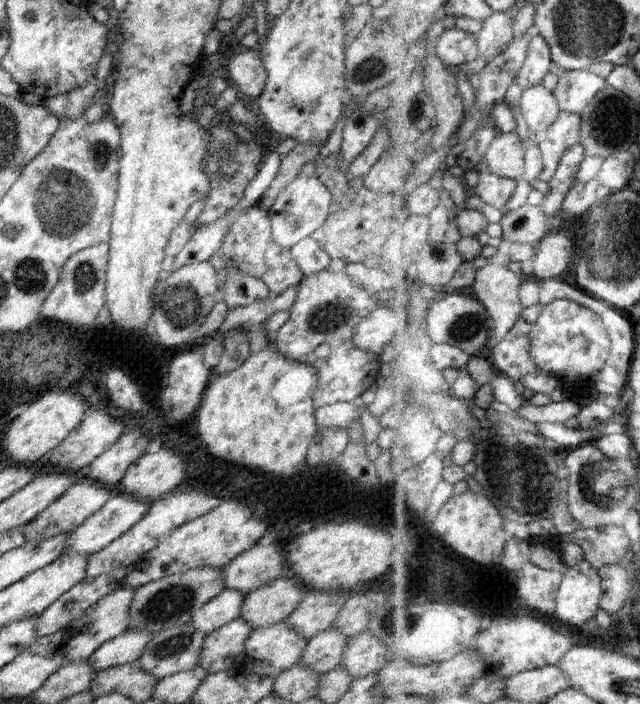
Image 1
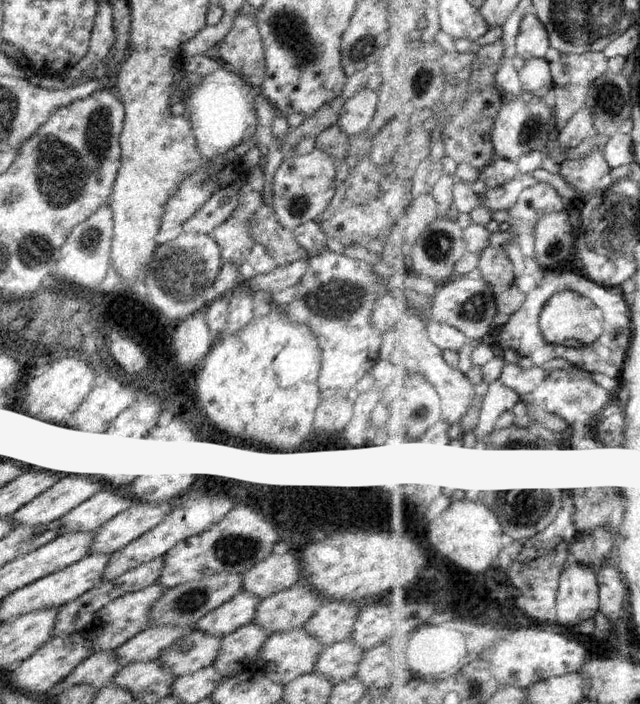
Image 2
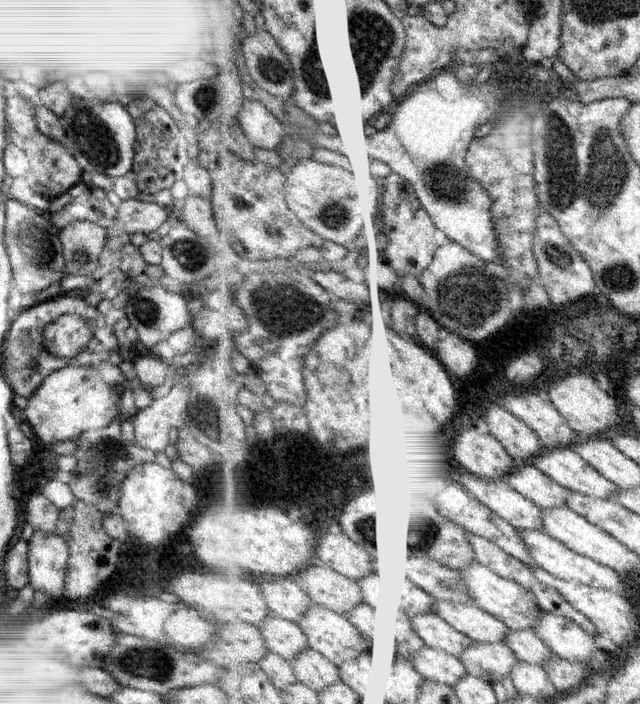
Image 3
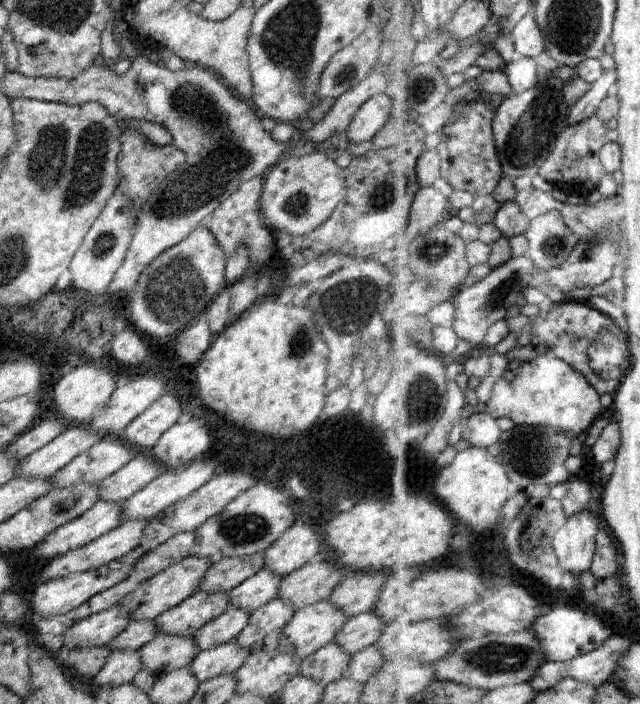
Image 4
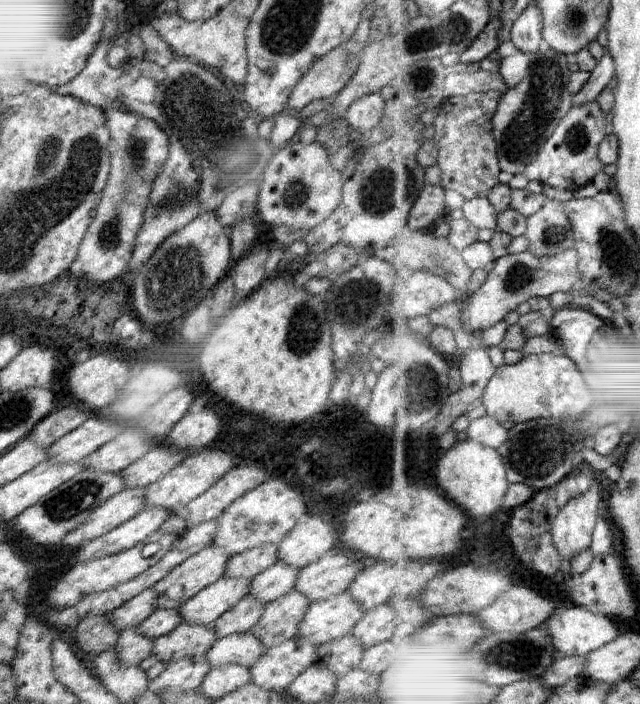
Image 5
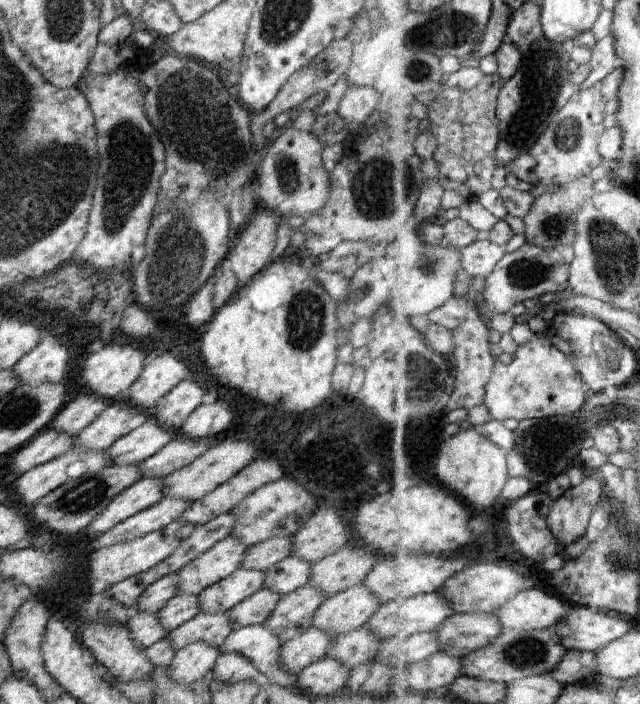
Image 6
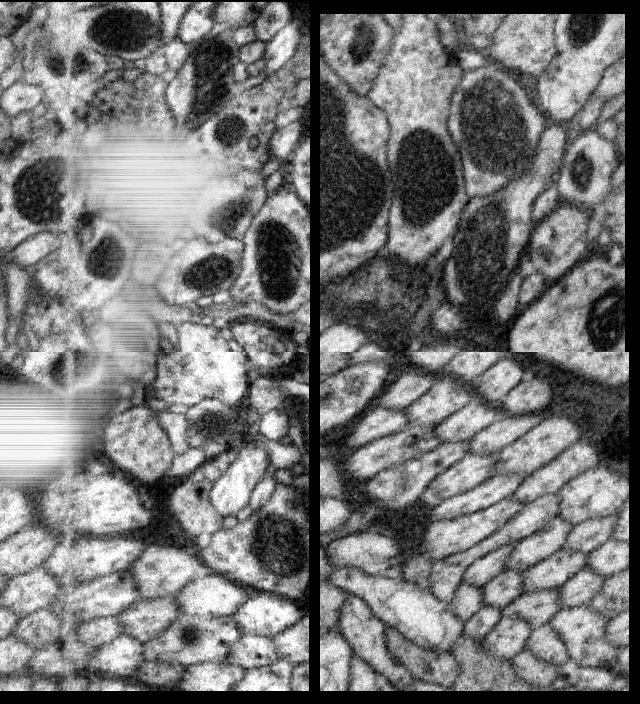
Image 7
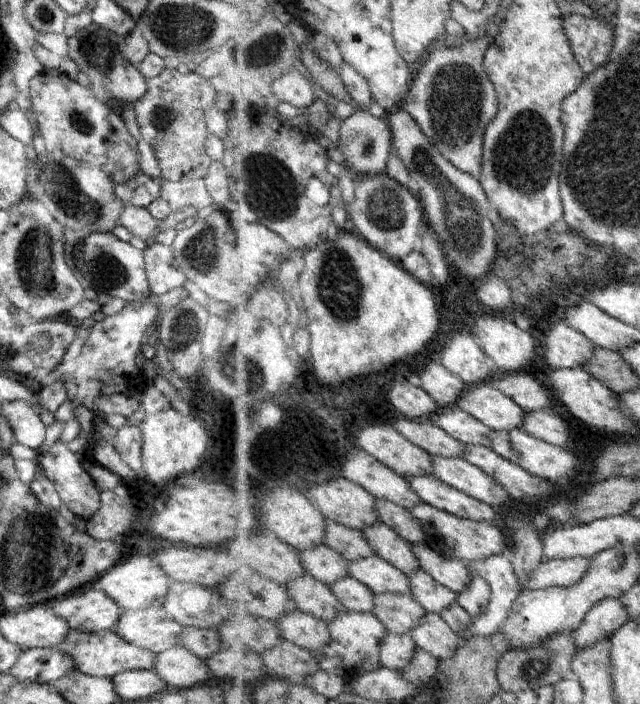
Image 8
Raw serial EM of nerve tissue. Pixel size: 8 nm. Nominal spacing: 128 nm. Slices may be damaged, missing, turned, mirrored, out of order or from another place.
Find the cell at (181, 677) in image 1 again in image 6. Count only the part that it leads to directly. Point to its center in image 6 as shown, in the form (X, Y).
(260, 646)

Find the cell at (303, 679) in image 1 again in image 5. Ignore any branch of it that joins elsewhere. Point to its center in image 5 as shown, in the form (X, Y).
(341, 656)

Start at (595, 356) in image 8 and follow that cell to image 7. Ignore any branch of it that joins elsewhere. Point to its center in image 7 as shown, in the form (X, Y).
(326, 361)

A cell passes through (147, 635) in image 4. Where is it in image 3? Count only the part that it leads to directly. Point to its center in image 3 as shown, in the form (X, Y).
(524, 645)

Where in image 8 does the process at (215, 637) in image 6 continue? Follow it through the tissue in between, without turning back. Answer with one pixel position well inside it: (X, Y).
(398, 613)

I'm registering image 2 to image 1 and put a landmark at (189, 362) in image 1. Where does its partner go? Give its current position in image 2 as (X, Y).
(191, 339)

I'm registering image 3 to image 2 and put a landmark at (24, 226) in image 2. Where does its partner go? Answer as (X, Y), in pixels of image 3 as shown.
(631, 252)

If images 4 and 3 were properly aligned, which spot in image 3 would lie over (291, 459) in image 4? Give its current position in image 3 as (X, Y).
(332, 460)

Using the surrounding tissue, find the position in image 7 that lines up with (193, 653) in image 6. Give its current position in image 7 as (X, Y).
(502, 640)

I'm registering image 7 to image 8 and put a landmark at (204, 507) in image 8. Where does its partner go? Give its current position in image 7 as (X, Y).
(104, 494)

